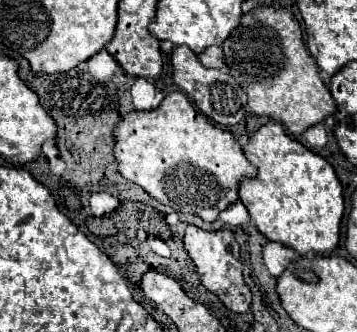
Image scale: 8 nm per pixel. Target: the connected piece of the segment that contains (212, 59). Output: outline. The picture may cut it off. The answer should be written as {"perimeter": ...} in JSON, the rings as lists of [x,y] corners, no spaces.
{"perimeter":[[[212,45],[212,47],[208,47],[206,51],[202,51],[200,55],[198,55],[198,61],[202,63],[202,65],[206,65],[206,67],[214,67],[214,69],[228,69],[226,67],[226,61],[224,61],[224,53],[222,53],[222,47],[218,47],[218,45]]]}

